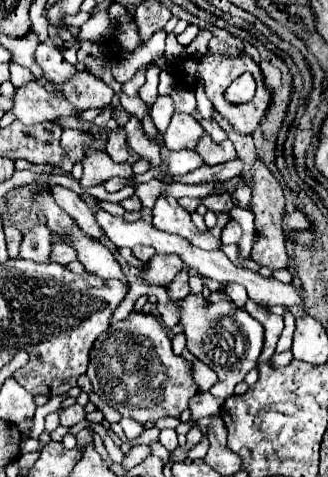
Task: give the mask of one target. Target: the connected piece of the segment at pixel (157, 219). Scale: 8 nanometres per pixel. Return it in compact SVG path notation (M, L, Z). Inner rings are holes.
M161 195L153 207L153 225L161 231L181 235L191 245L197 245L199 249L219 249L221 243L221 227L227 223L227 213L219 213L217 225L205 233L195 227L191 221L191 215L177 203L173 197Z

